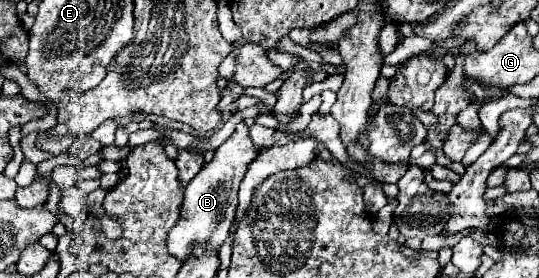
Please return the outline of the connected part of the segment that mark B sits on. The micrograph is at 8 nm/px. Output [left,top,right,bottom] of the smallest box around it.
[166,123,258,261]

